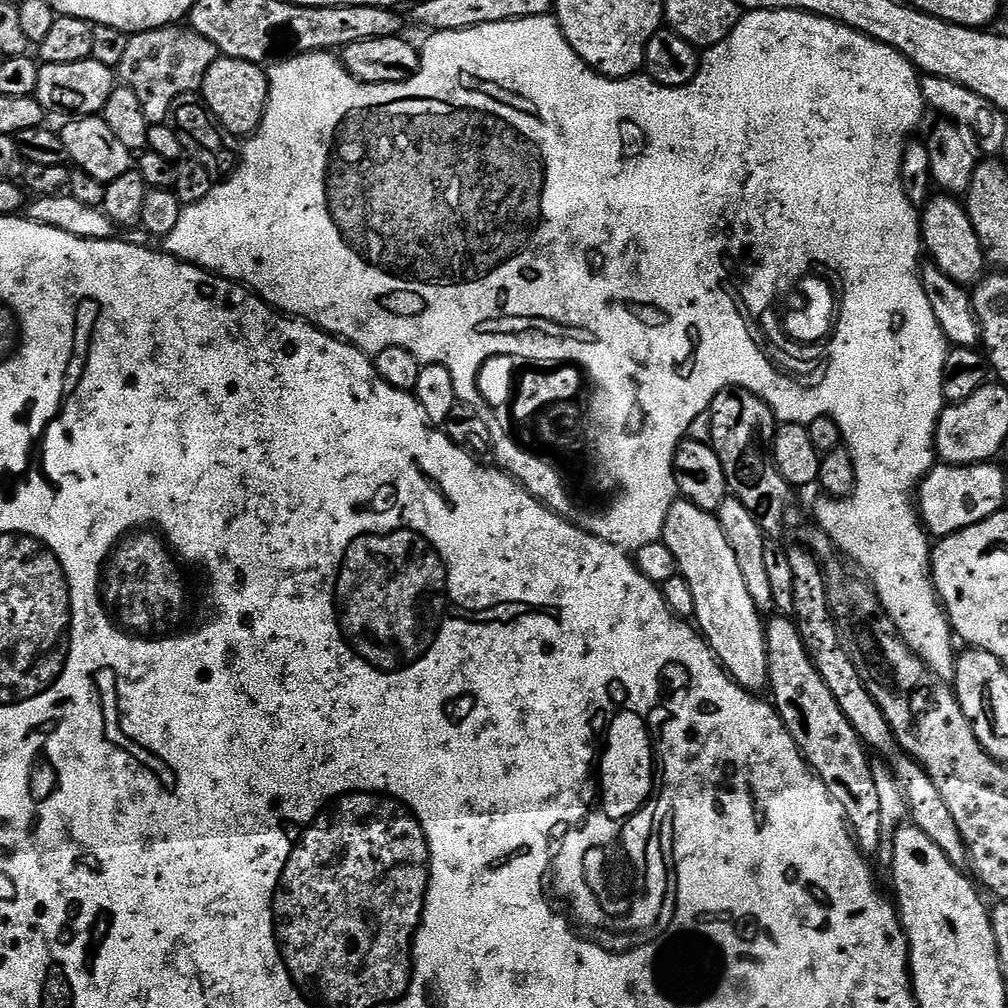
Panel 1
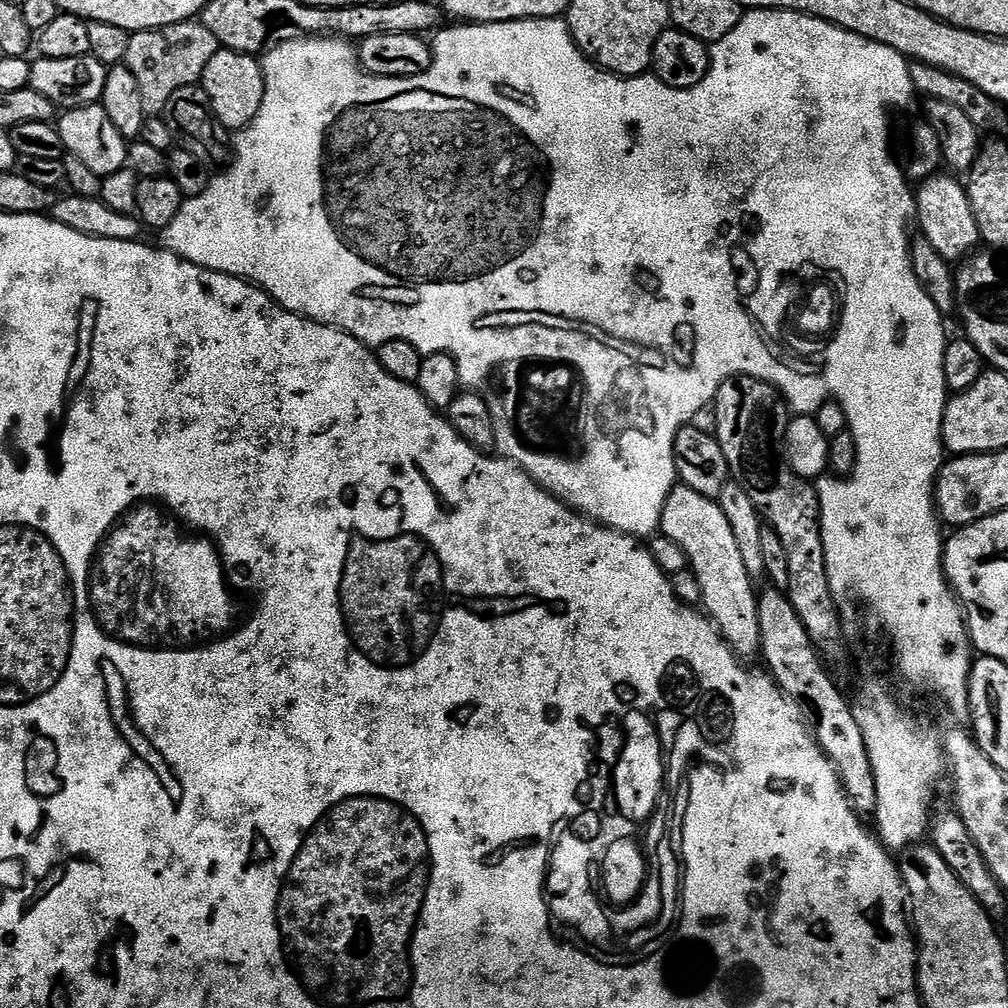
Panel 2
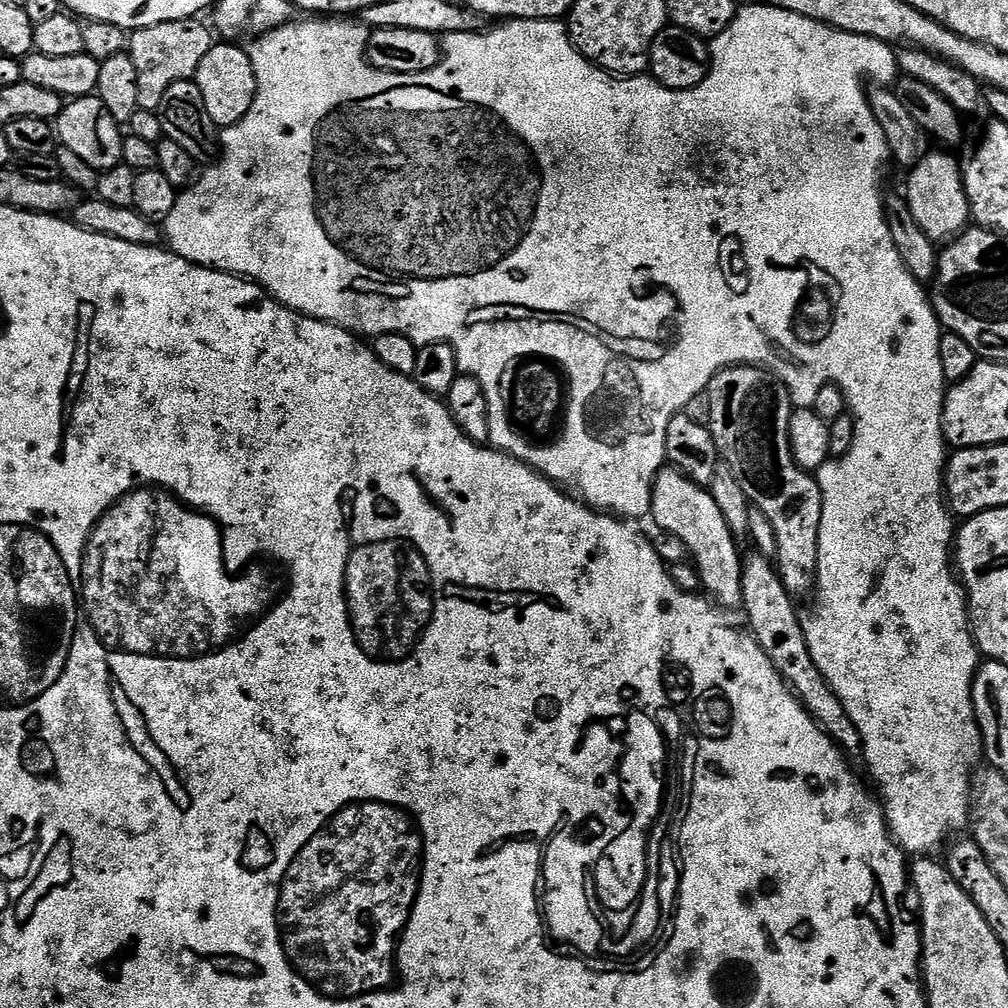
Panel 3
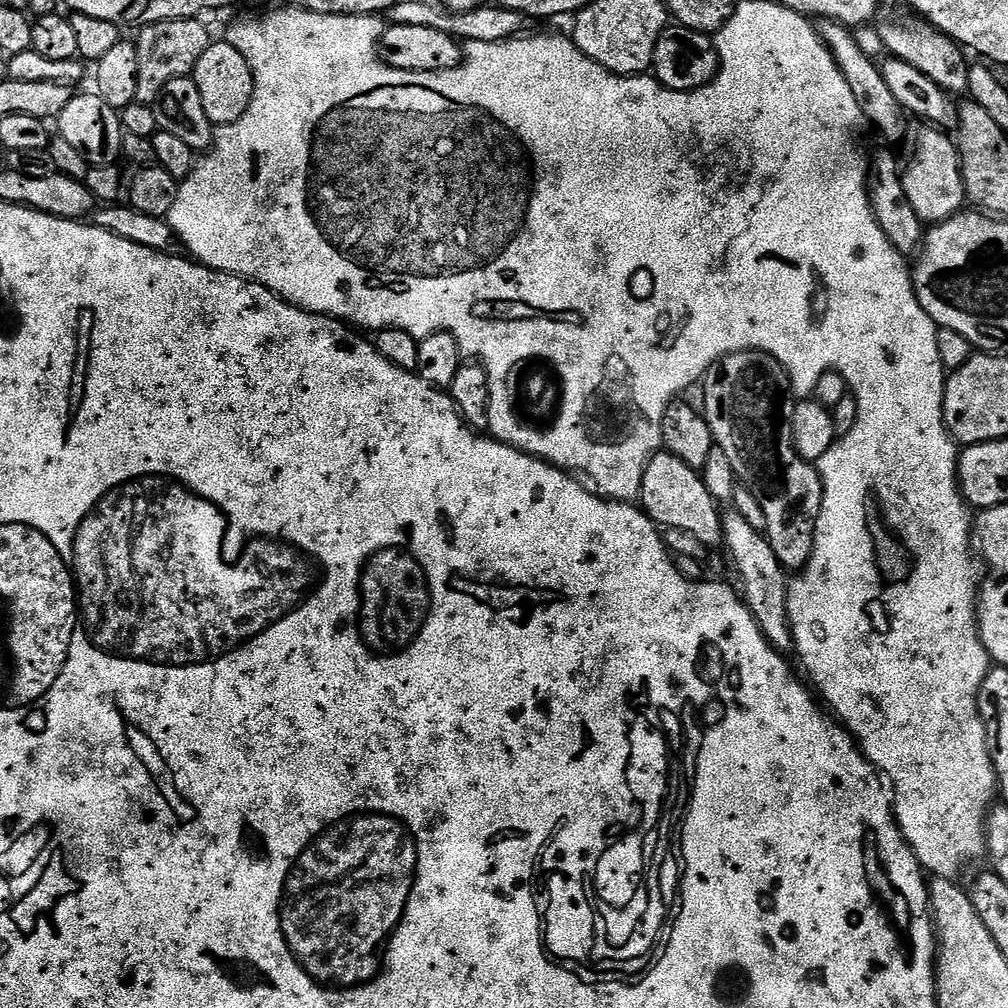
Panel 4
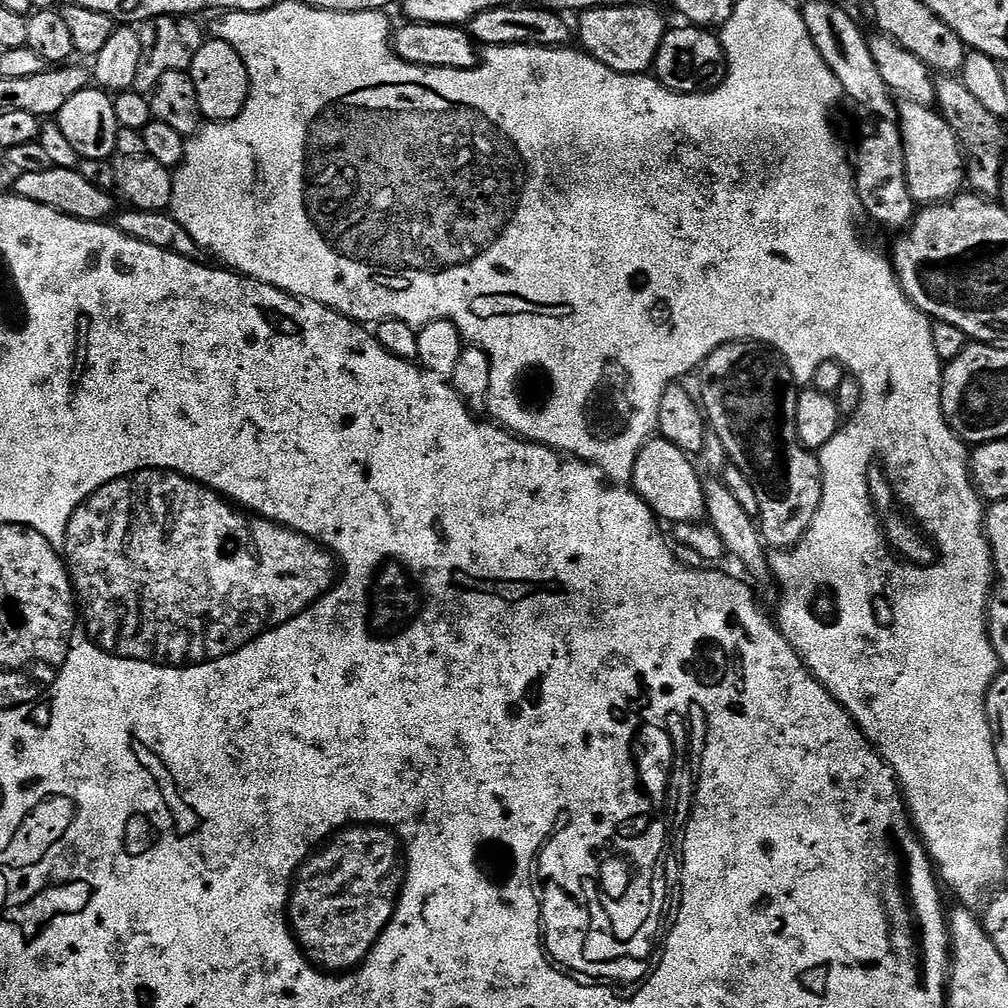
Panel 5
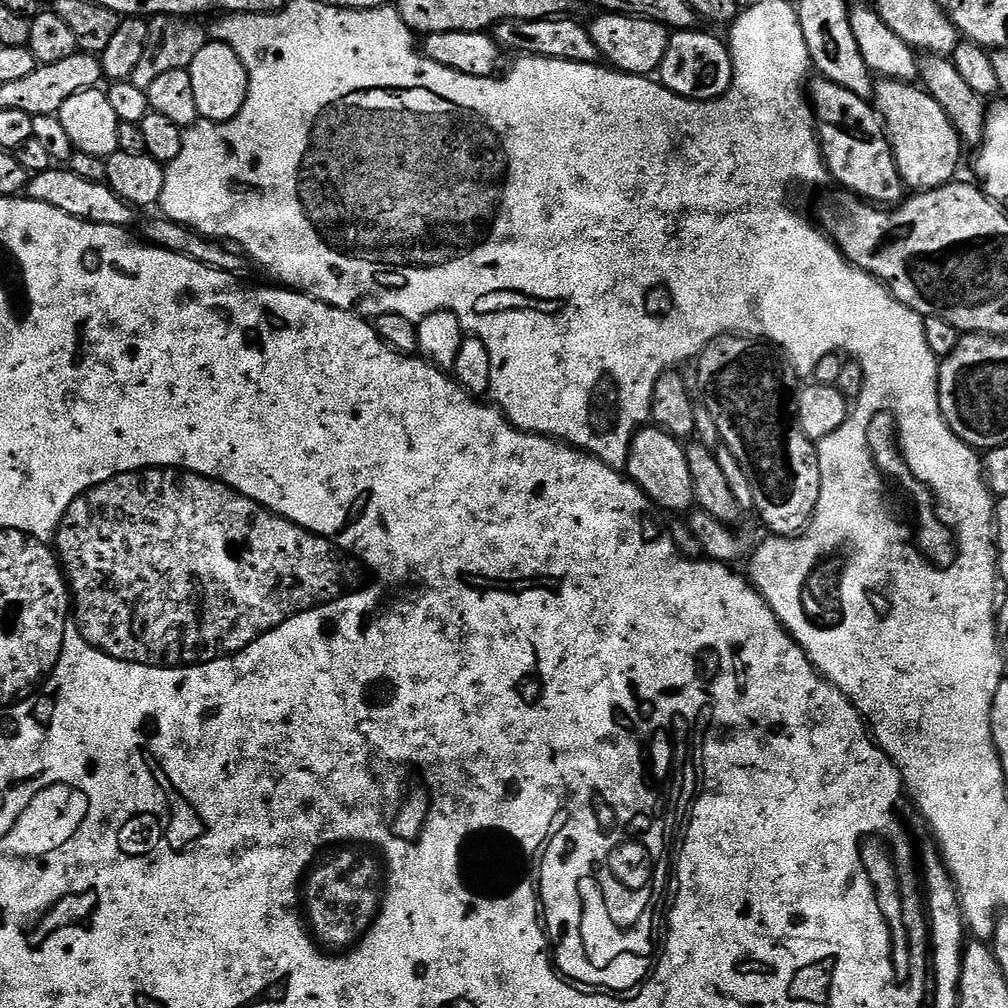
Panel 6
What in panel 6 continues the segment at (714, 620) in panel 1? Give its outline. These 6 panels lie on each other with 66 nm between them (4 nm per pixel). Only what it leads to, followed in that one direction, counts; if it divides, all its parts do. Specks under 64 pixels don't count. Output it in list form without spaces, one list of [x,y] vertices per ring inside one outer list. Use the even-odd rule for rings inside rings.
[[[655,426],[641,428],[632,439],[626,475],[649,496],[657,509],[684,514],[693,507],[696,499],[694,482],[690,482],[690,466],[686,466],[684,450],[685,445],[681,441]]]

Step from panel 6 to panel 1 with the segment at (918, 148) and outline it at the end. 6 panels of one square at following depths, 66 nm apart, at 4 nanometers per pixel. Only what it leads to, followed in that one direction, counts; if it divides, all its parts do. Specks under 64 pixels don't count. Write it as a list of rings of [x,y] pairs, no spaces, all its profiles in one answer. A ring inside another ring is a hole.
[[[936,194],[924,205],[919,217],[922,244],[927,255],[932,255],[931,263],[937,264],[946,278],[965,286],[975,285],[985,275],[986,261],[965,205],[947,194]]]

